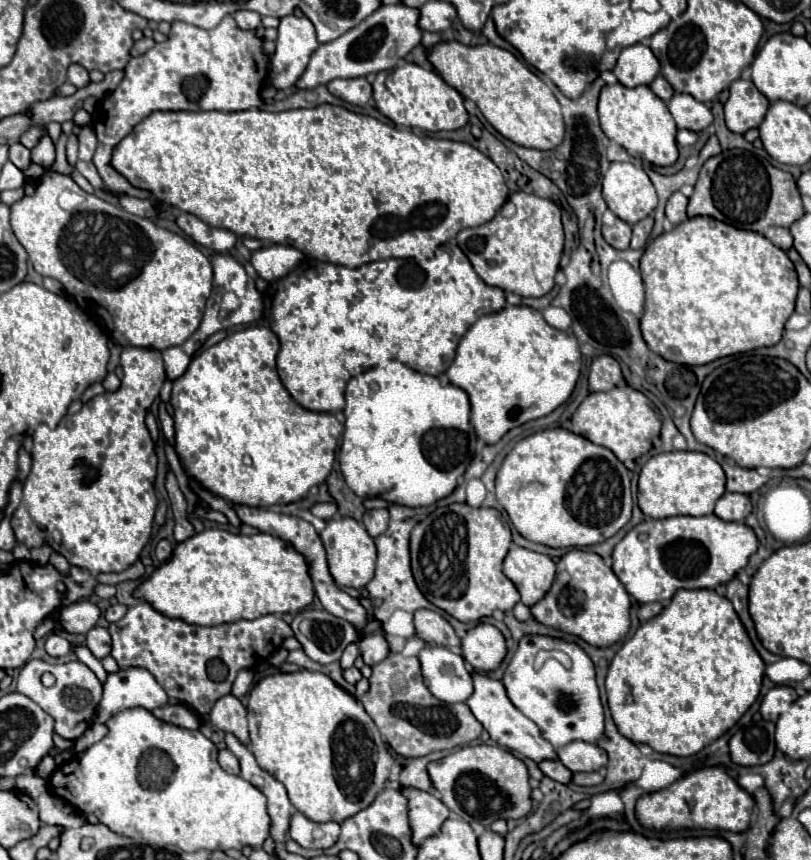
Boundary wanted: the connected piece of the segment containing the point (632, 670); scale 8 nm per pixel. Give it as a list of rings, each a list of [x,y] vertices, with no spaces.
[[[679,589],[671,603],[657,617],[643,623],[615,653],[605,689],[609,711],[623,737],[633,743],[647,743],[657,753],[689,757],[725,735],[743,717],[759,697],[763,675],[765,663],[753,647],[731,601],[713,589]]]

